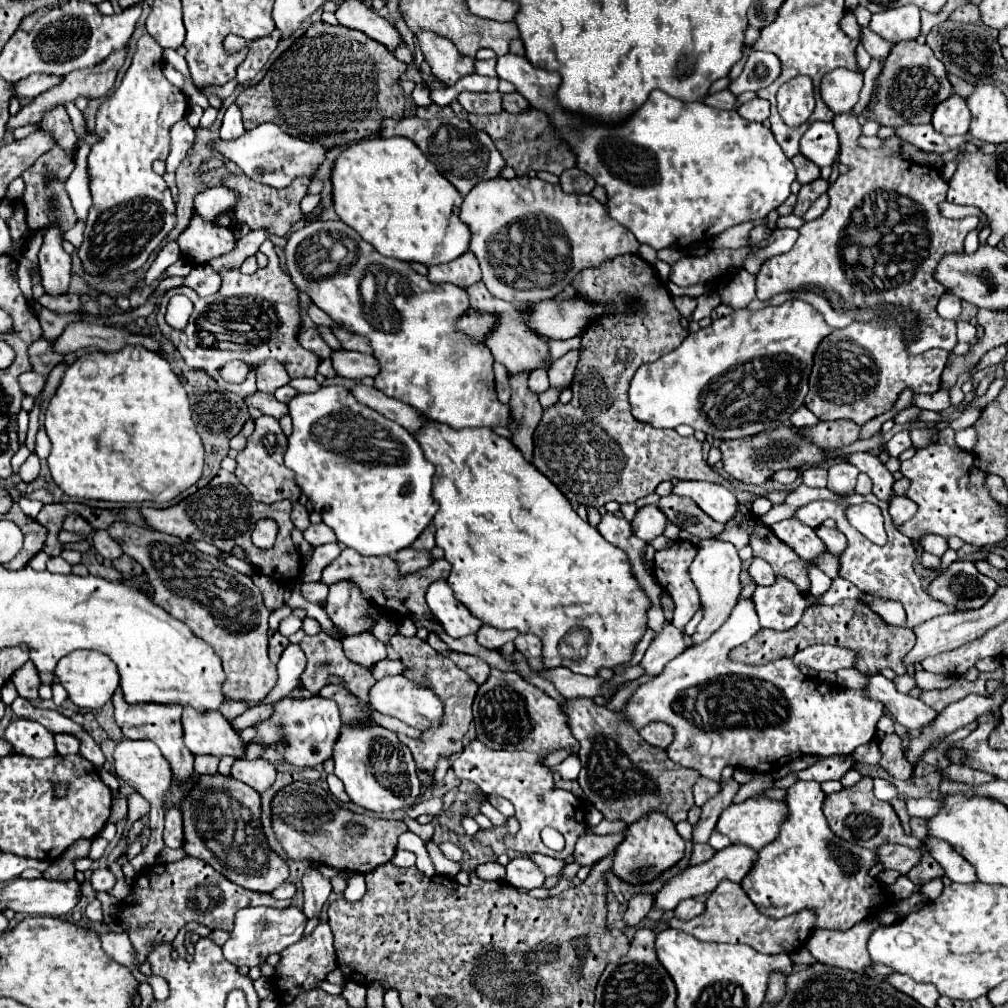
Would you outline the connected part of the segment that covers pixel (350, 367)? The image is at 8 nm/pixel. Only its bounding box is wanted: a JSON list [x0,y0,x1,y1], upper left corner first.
[331,352,379,380]

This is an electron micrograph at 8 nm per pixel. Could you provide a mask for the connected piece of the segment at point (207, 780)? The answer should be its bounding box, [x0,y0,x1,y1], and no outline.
[181,776,289,892]

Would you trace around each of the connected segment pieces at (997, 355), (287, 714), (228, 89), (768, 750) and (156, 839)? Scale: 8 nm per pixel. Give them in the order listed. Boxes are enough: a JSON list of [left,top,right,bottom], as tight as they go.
[[971,346,1007,376],[255,696,343,768],[201,80,237,100],[619,598,885,782],[113,740,173,870]]

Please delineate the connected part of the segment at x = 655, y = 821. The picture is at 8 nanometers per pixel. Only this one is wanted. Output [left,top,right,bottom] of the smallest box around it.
[611,814,685,886]

